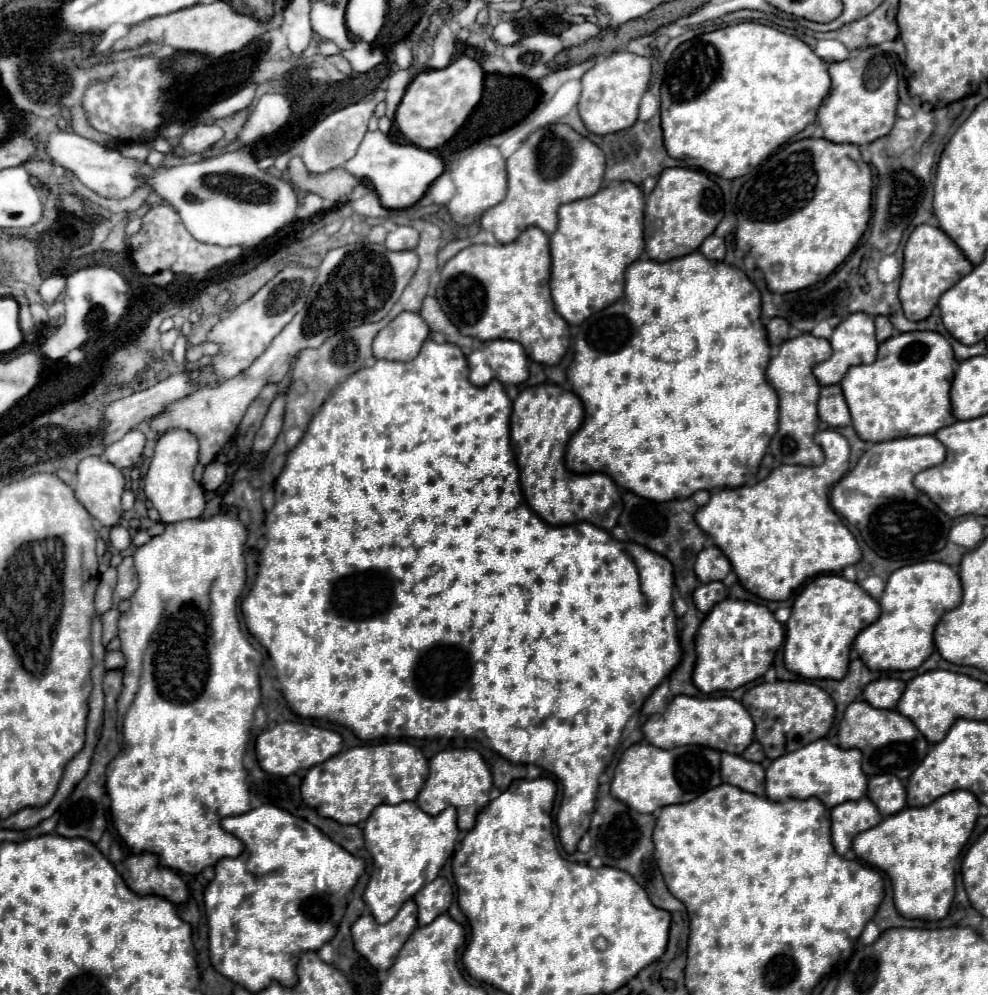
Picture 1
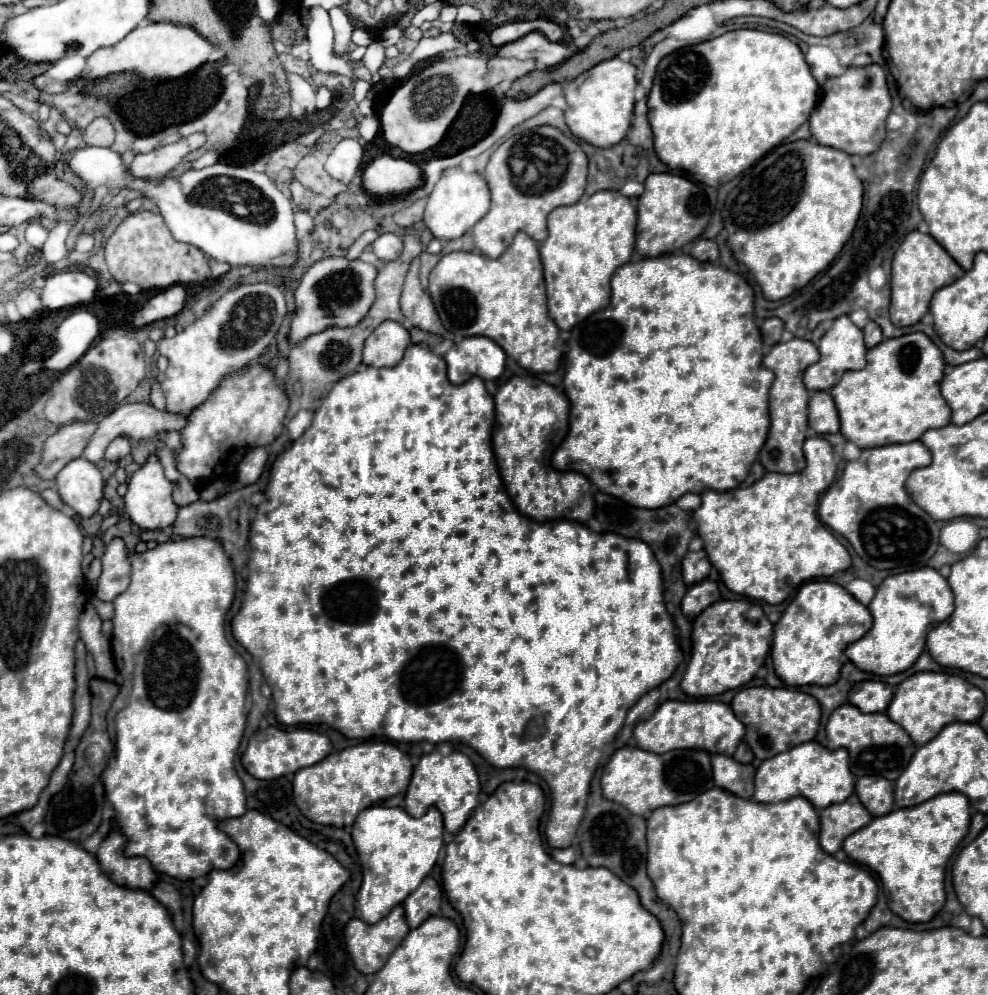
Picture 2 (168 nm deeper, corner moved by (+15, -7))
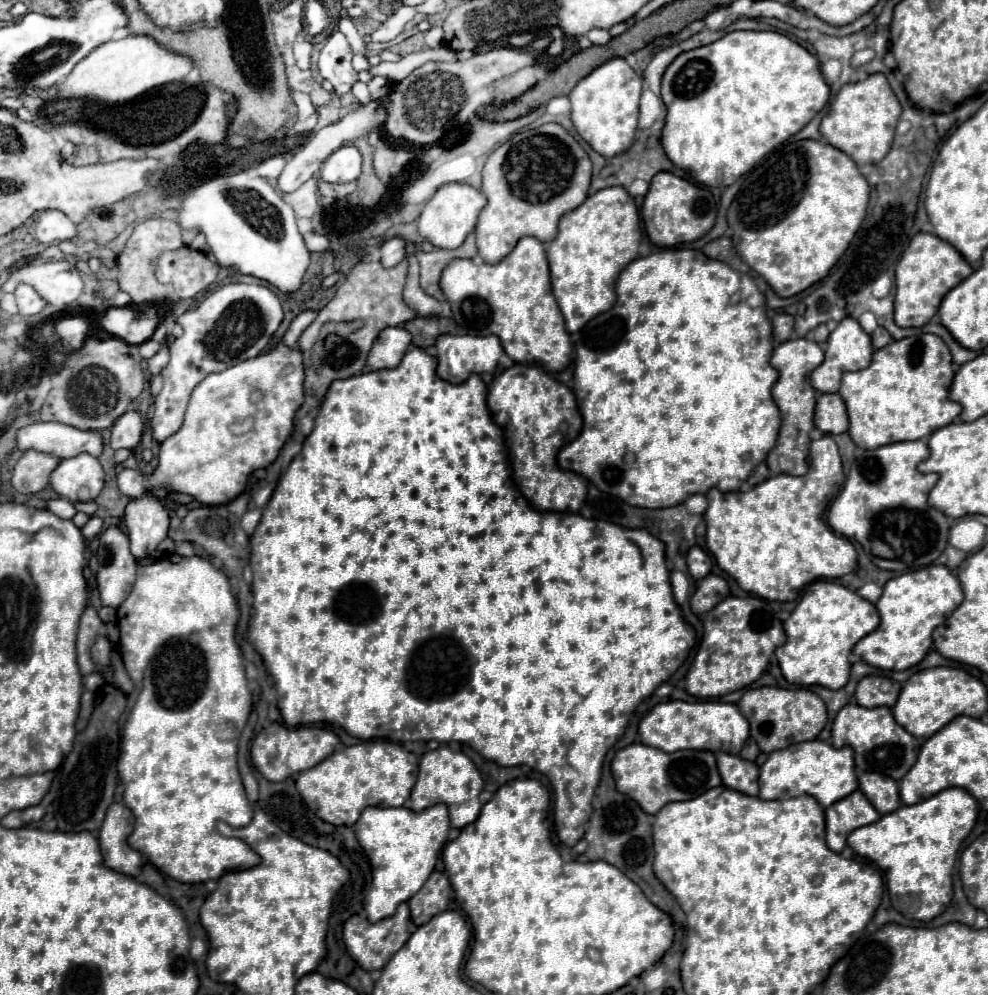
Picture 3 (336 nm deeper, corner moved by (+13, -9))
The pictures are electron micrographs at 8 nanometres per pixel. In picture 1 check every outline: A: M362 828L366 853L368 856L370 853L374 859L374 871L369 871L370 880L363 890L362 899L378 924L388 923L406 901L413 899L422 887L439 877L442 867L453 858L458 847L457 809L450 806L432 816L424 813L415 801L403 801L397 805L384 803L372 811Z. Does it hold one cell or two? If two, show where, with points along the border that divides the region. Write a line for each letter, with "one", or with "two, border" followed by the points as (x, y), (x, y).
A: one

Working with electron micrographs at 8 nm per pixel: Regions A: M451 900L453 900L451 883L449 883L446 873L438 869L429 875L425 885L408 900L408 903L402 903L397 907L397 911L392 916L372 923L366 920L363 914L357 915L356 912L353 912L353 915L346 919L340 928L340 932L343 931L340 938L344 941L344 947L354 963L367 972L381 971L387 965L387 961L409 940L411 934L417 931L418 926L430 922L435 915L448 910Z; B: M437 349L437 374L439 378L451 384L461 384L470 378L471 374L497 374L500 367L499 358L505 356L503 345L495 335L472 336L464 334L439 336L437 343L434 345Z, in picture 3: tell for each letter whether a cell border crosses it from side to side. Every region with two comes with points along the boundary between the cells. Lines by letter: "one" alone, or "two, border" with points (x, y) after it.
A: two, border (408, 903), (410, 919), (417, 926)
B: one

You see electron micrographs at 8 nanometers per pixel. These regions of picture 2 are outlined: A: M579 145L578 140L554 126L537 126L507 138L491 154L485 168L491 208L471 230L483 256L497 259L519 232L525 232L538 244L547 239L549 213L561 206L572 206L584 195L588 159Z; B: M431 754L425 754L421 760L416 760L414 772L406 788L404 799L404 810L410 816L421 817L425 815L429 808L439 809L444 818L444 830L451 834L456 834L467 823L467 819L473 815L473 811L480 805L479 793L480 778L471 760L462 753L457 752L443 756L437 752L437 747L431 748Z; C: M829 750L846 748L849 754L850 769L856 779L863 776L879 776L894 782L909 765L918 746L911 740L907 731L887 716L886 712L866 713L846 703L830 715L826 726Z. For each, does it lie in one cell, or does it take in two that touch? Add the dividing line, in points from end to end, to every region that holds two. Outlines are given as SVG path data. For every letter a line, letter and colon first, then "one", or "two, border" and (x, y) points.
A: one
B: one
C: one

